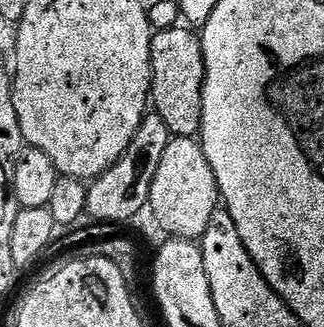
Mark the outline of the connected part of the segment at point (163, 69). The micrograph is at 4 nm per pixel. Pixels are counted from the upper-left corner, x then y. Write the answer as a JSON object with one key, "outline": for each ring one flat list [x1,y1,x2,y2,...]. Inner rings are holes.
{"outline":[[176,24,158,30,151,40,151,72,153,92,152,113,163,116,170,135,175,138,197,138,203,120,203,84,205,61,201,35,185,24]]}

